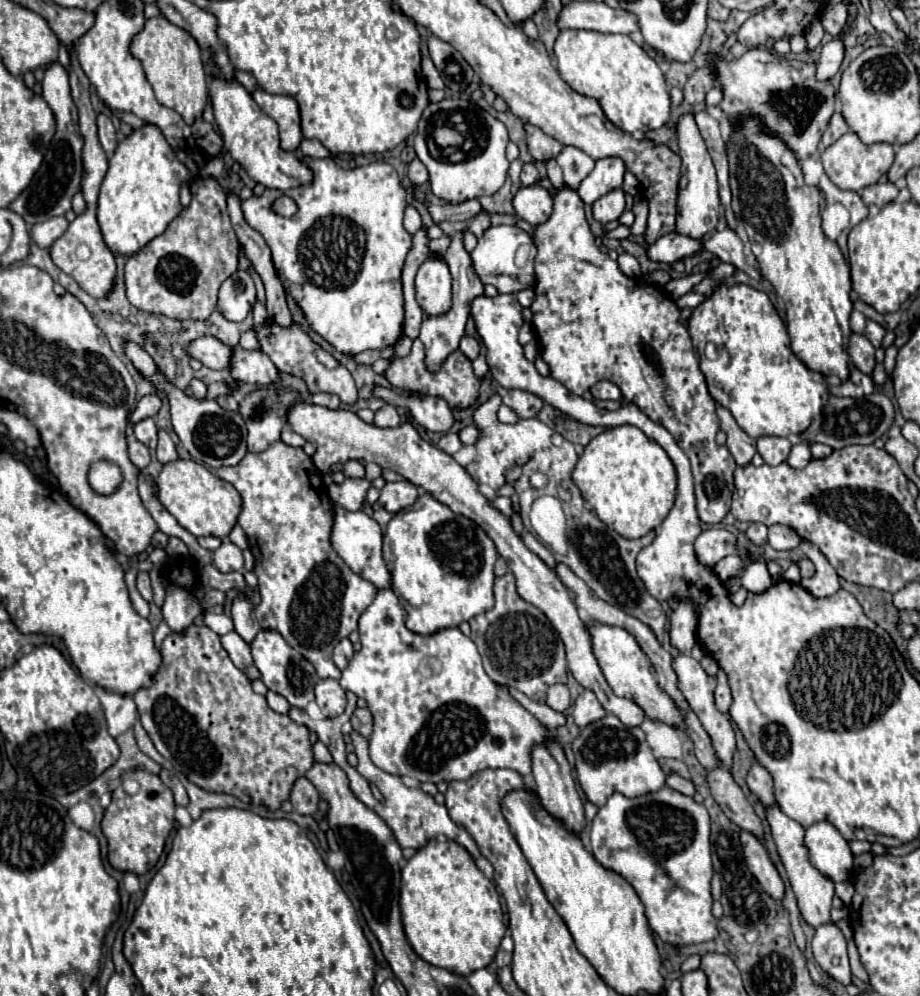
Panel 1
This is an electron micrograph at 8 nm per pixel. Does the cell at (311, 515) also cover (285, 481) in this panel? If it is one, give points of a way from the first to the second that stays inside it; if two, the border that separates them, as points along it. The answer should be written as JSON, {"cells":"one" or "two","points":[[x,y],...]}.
{"cells":"one","points":[[287,504]]}

